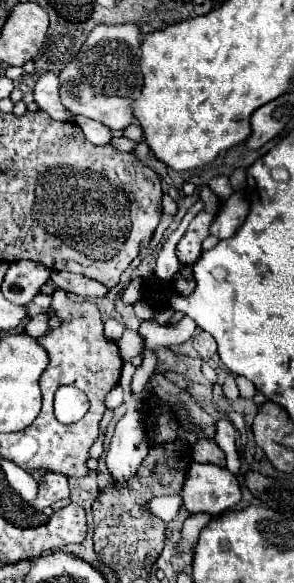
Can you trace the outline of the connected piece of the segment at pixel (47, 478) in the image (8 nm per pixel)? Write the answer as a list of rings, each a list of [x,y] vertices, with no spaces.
[[[39,470],[39,472],[33,472],[33,478],[39,484],[39,494],[37,494],[37,500],[33,504],[37,510],[43,510],[57,500],[69,498],[69,484],[67,484],[65,476]]]

